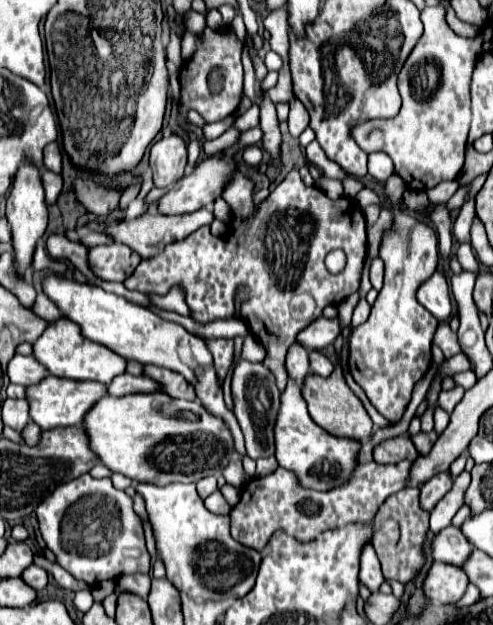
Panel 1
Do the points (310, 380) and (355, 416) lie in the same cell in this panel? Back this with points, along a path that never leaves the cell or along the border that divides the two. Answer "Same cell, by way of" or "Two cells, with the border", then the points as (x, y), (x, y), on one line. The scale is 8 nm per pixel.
Same cell, by way of (329, 402)

